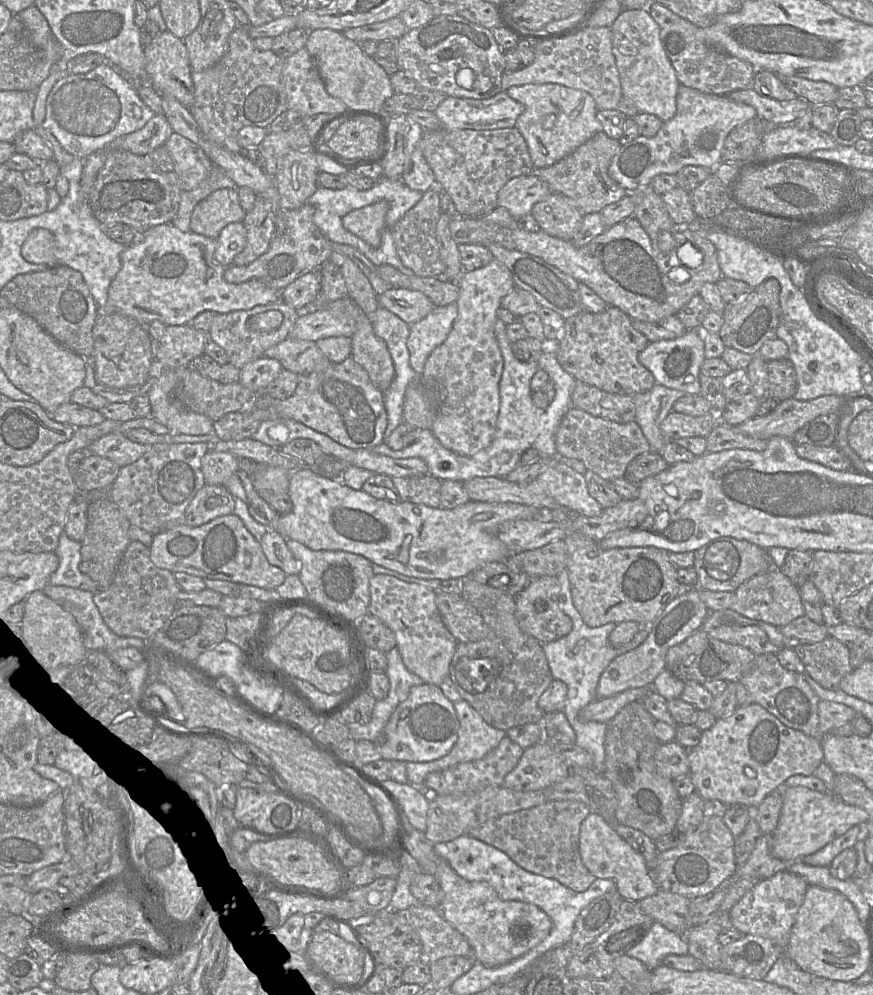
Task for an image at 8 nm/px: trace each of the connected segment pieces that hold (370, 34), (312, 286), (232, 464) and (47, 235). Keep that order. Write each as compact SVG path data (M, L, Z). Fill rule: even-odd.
M398 16L381 22L344 30L343 35L356 43L364 40L381 42L384 40L398 40L408 31L408 28Z
M318 270L308 272L282 290L282 301L294 309L314 302L321 289L321 275Z
M210 449L202 458L205 484L225 485L227 480L239 470L238 458L227 452Z
M35 228L22 244L21 254L29 263L44 264L53 268L59 265L56 249L57 241L54 234L45 228Z

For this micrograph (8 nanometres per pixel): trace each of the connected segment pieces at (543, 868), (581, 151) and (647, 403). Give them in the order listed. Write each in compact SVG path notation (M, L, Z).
M577 800L545 801L490 819L467 835L503 851L529 872L556 879L576 892L584 892L596 879L583 864L579 851L581 824L590 812L587 804Z
M602 130L568 156L551 166L535 168L531 174L547 183L552 193L570 198L583 215L600 212L629 193L608 174L611 161L620 148L620 142Z
M655 384L649 391L633 395L636 406L635 421L649 442L650 450L659 452L666 442L660 424L672 411L673 404L684 392Z

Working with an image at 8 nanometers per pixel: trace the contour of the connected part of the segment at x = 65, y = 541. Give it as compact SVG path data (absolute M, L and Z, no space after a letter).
M64 530L59 536L55 553L59 558L59 565L50 576L48 584L78 588L92 593L100 591L97 582L79 569L81 543L70 539Z

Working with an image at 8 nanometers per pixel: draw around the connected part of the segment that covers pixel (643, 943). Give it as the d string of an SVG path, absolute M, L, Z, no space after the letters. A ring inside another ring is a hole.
M654 922L643 939L627 951L627 955L640 960L649 970L662 964L666 955L688 954L686 933L668 930Z

